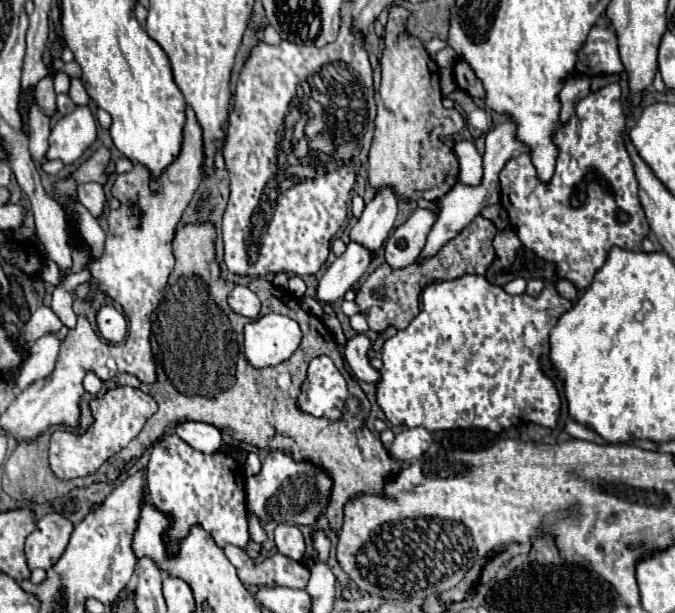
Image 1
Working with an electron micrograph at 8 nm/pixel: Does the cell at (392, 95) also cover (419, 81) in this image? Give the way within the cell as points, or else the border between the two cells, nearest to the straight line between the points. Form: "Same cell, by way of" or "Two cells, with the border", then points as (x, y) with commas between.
Same cell, by way of (404, 79)

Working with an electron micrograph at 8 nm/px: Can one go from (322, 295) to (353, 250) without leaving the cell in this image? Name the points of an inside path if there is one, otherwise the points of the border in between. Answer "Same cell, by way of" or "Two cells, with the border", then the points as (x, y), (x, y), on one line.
Same cell, by way of (342, 284)

